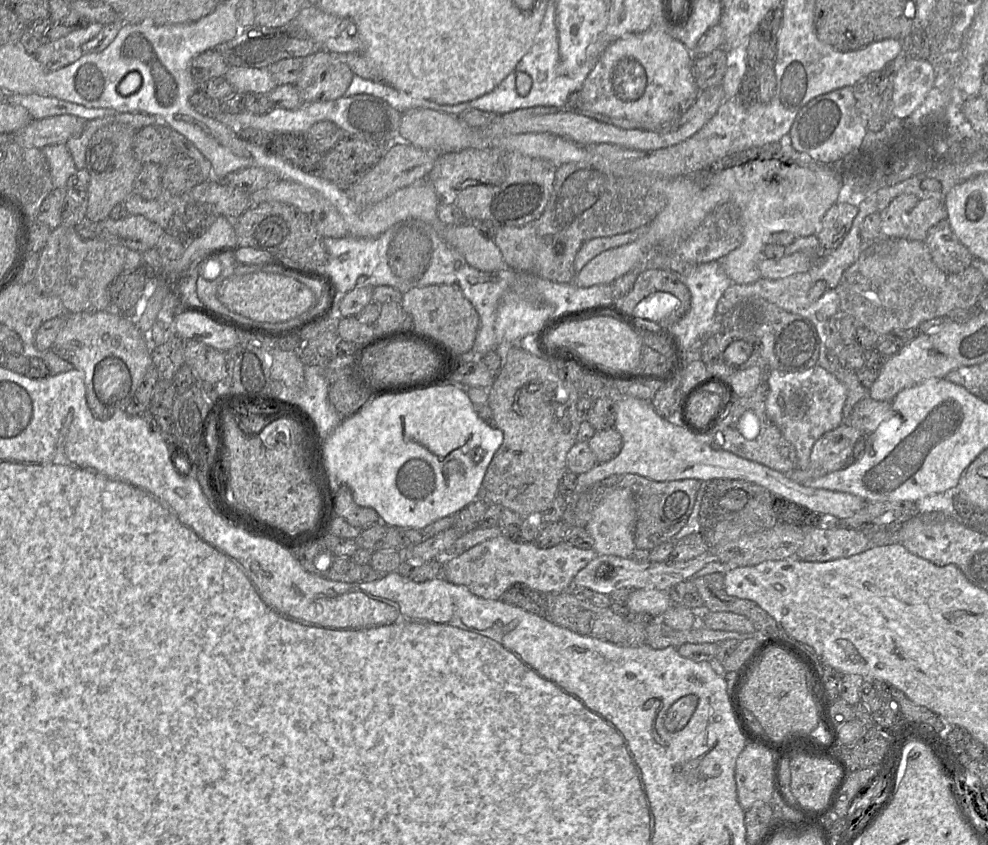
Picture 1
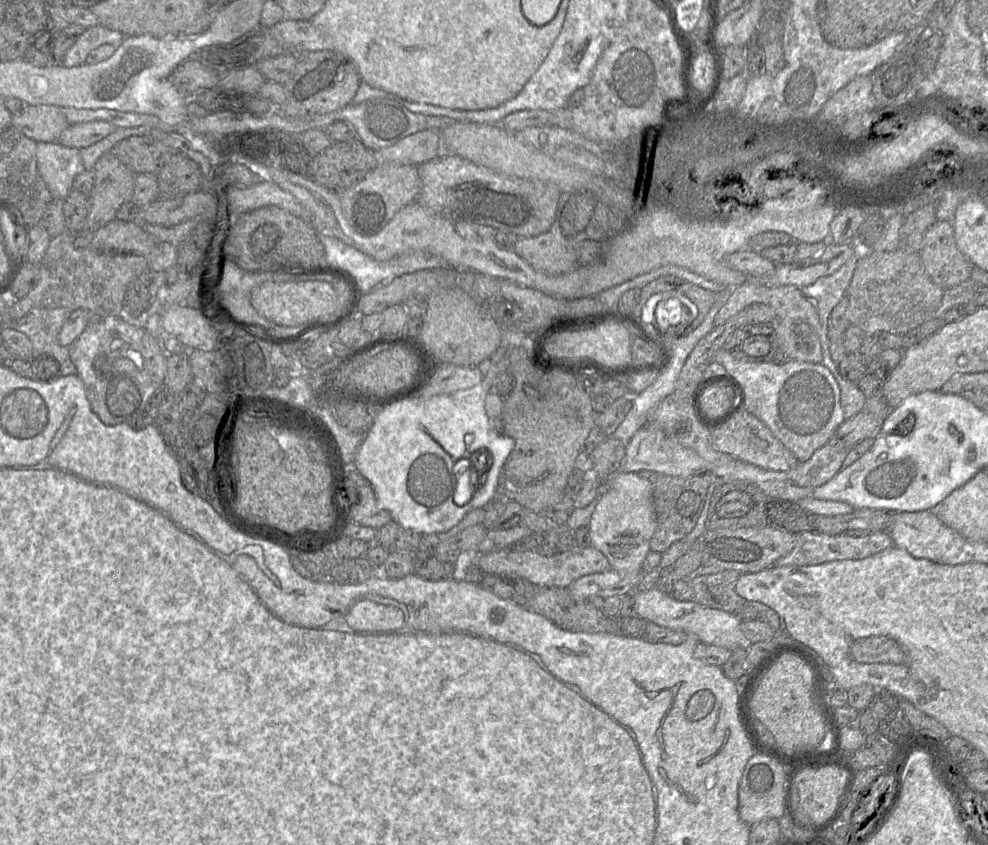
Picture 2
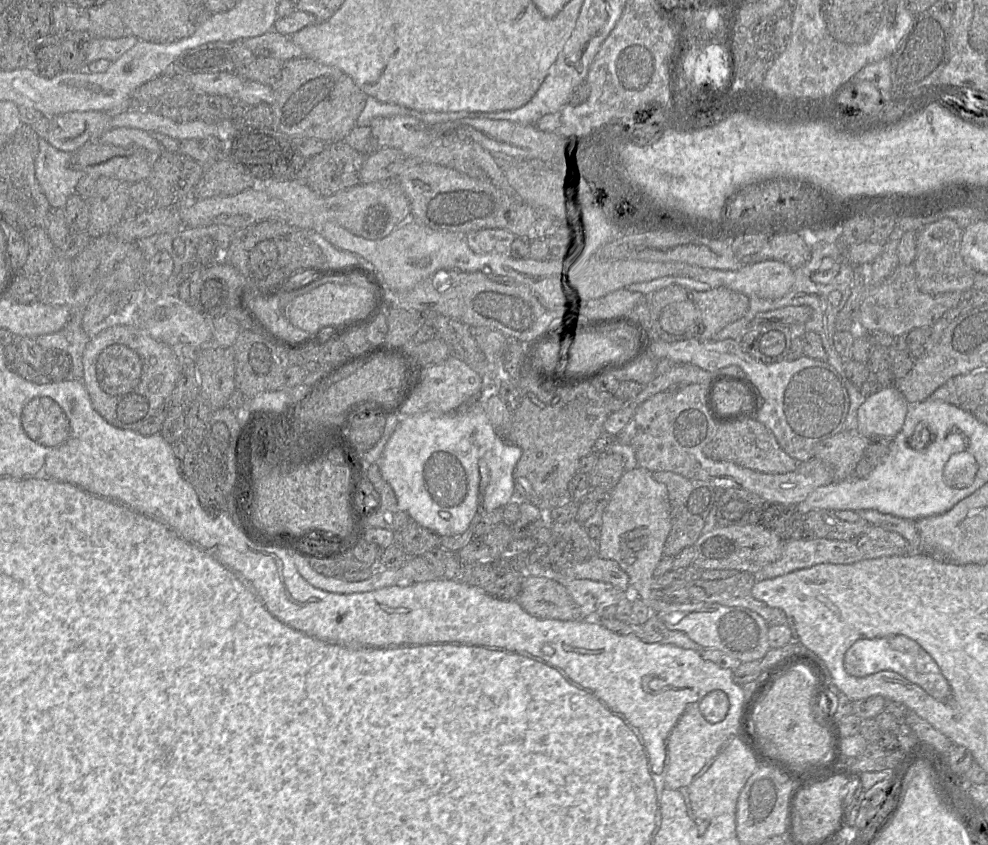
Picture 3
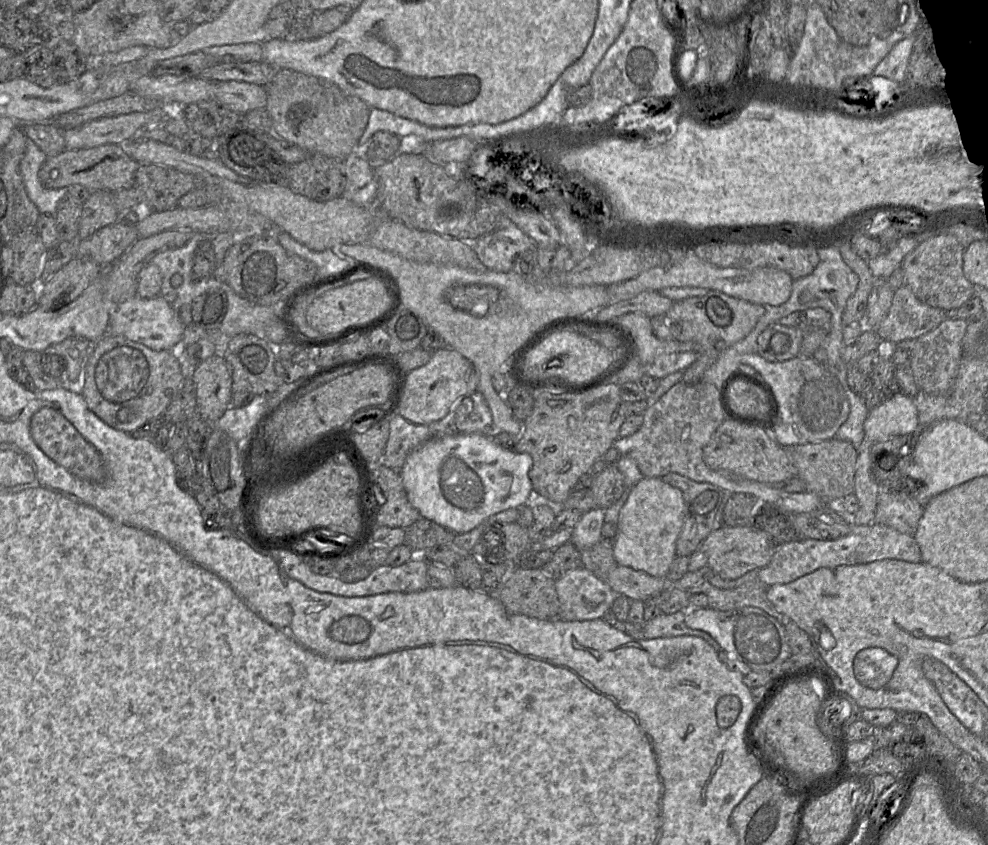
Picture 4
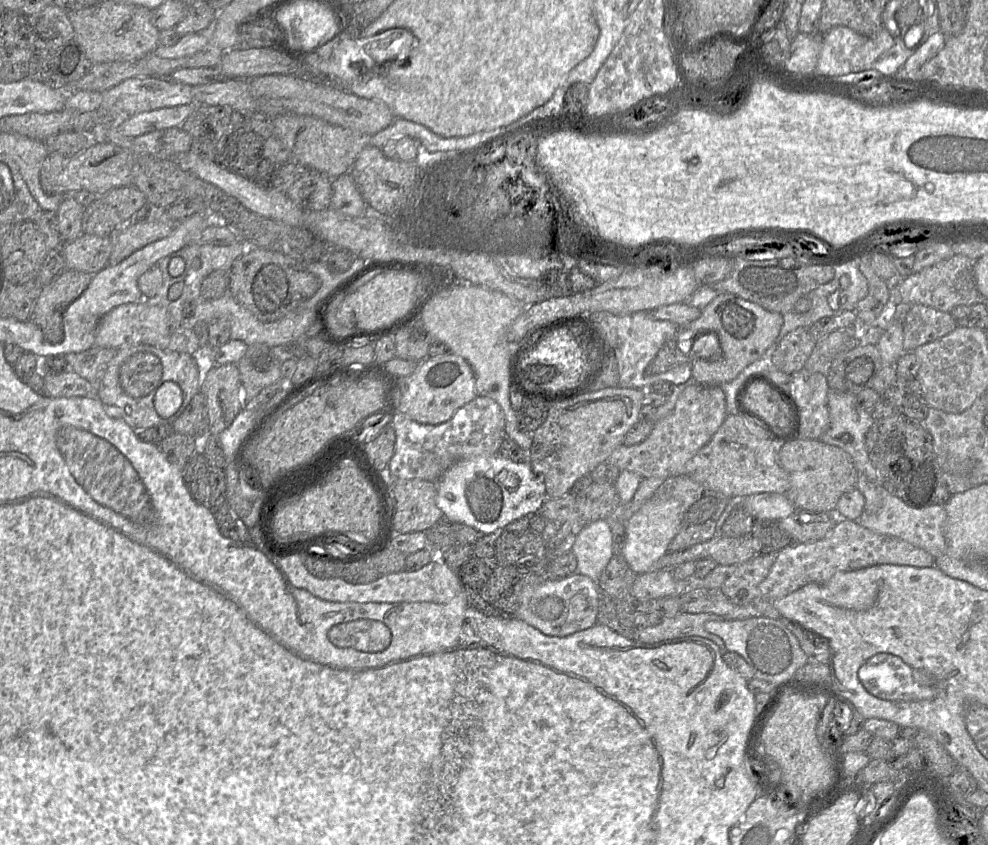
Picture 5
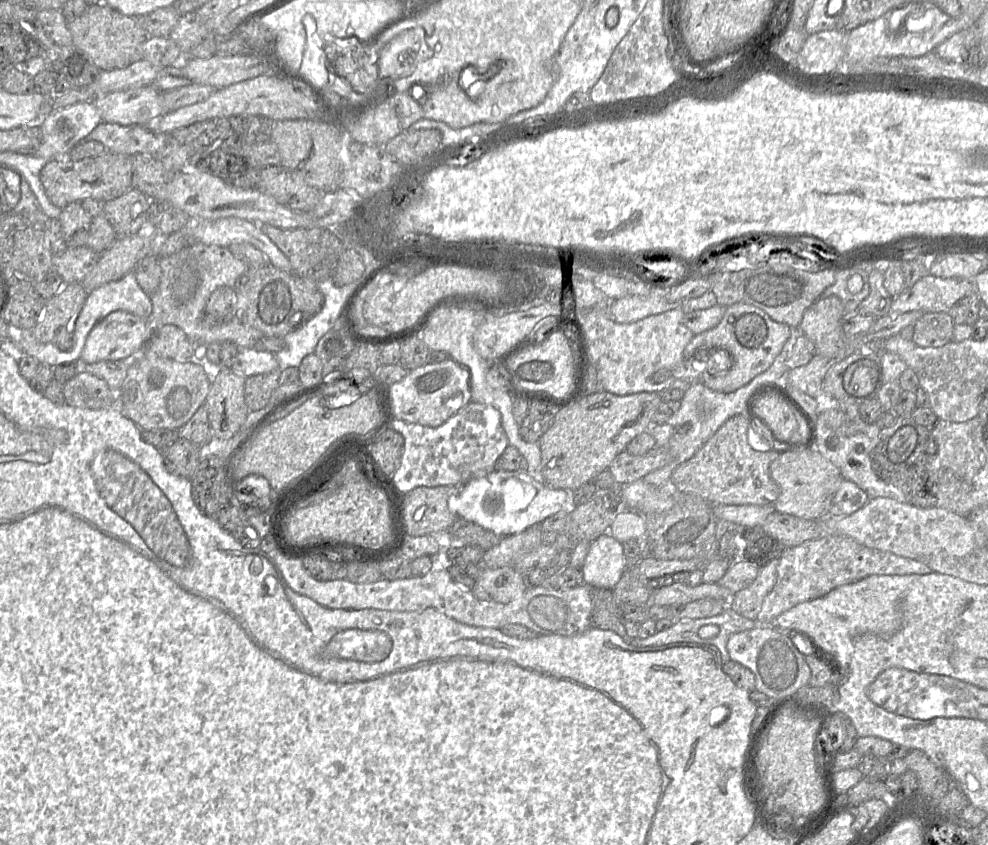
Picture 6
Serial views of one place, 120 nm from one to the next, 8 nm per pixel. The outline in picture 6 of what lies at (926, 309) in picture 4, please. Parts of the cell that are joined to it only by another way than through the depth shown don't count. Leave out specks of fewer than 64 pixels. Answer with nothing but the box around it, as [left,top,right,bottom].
[912,312,954,348]

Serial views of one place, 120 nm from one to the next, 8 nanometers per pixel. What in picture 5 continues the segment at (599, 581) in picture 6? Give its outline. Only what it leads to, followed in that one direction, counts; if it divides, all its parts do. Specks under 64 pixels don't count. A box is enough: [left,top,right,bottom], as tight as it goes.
[571,520,614,582]

